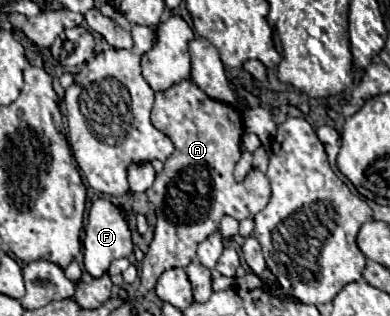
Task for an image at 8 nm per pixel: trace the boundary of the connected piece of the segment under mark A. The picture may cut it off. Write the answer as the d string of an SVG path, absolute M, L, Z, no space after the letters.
M186 78L168 90L156 92L152 124L174 142L176 150L166 160L164 172L146 190L148 200L156 206L158 224L142 260L140 296L154 288L164 270L186 268L196 256L198 242L218 230L226 214L236 220L254 218L270 200L270 182L260 170L250 170L240 184L234 182L232 172L240 160L240 140L244 134L244 118L238 108L210 98Z

